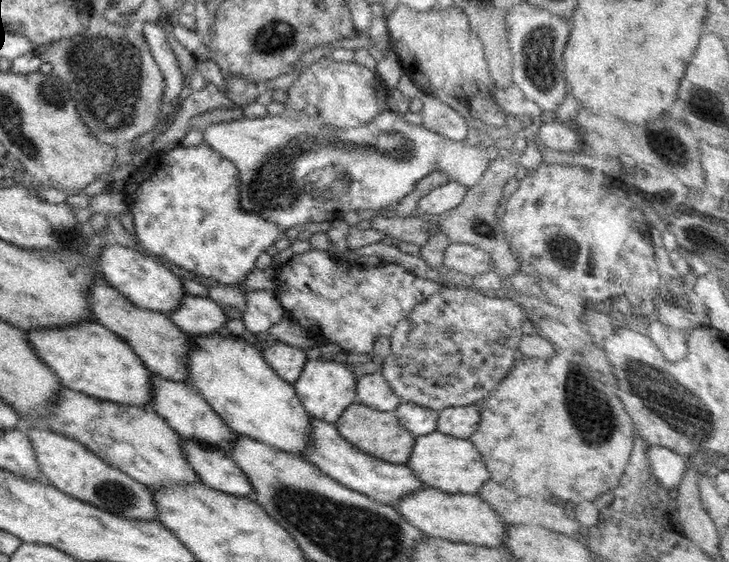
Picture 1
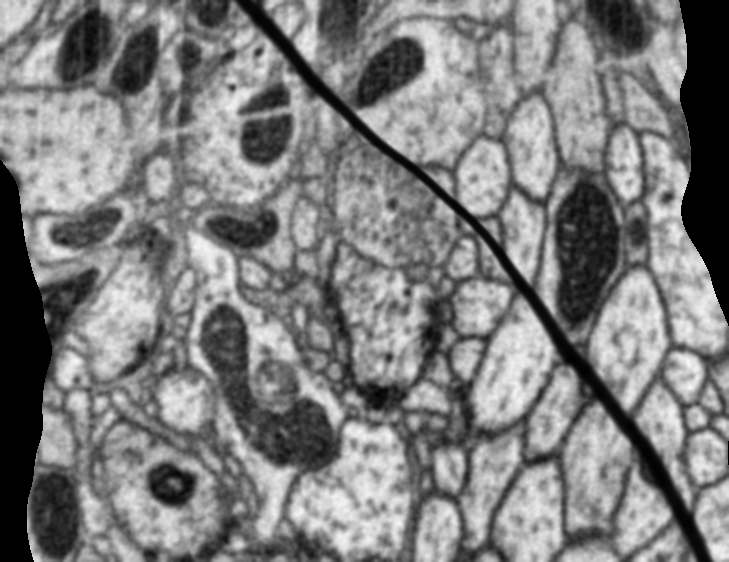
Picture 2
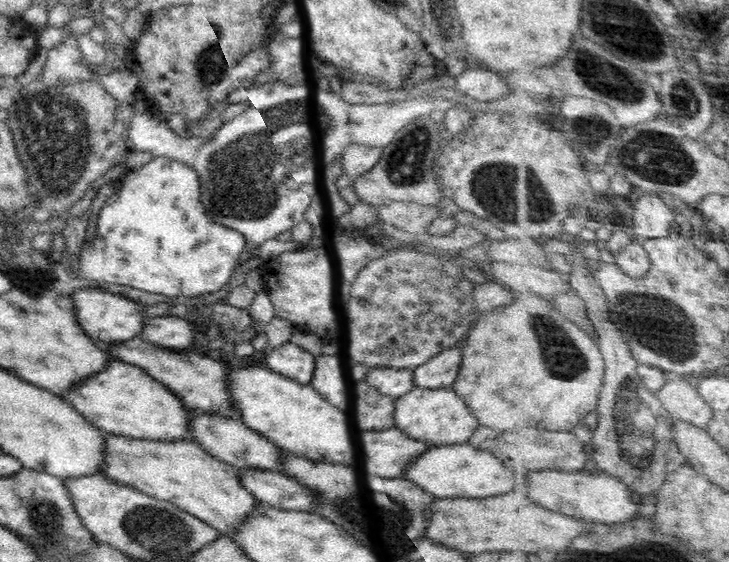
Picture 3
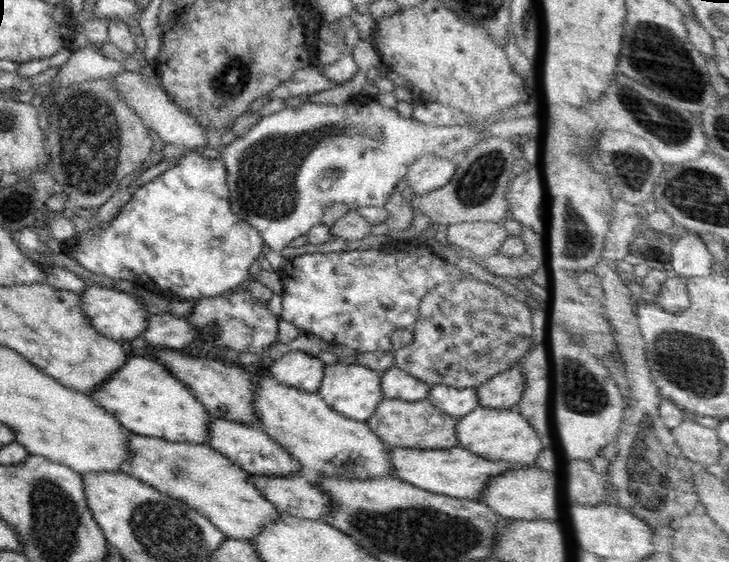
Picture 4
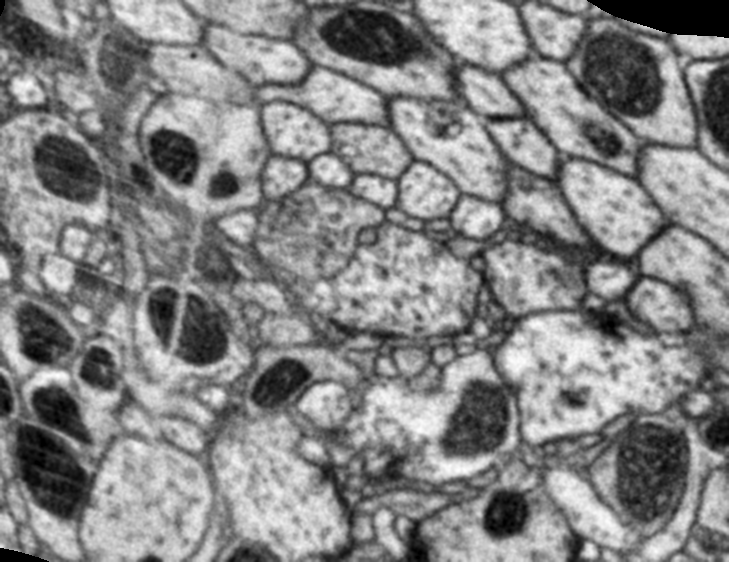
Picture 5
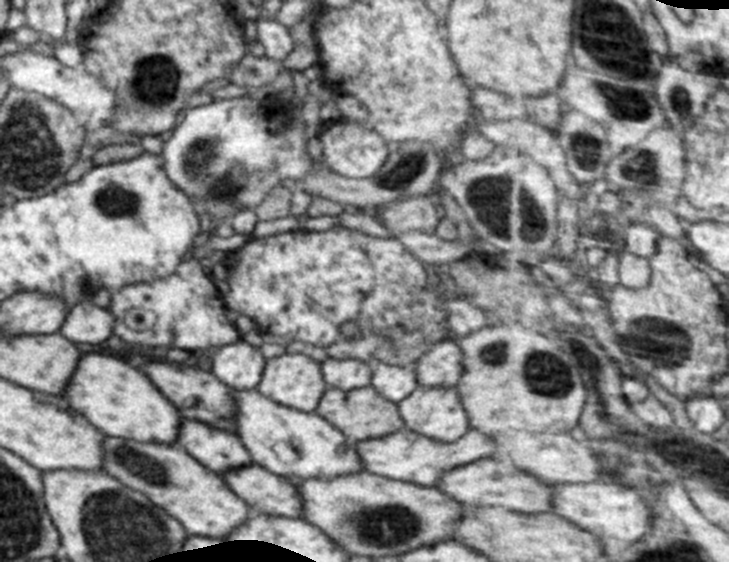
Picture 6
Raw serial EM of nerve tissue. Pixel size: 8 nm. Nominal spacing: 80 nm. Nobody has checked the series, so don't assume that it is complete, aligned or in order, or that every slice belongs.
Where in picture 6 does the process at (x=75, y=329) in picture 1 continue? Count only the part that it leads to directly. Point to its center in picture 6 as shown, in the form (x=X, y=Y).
(x=119, y=399)

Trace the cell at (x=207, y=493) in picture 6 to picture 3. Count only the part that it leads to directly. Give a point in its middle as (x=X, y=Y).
(x=178, y=470)

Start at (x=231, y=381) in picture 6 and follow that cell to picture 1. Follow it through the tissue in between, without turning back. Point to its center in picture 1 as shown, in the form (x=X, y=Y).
(x=287, y=361)

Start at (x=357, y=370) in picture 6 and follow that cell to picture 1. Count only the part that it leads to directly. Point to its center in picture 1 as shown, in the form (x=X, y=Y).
(x=373, y=391)

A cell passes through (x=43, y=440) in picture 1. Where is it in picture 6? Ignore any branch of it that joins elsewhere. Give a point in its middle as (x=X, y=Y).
(x=106, y=529)

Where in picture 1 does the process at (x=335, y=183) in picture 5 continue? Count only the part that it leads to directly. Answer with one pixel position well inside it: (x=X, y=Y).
(x=420, y=421)

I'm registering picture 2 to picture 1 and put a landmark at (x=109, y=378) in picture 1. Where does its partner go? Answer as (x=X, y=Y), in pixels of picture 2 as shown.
(x=539, y=519)

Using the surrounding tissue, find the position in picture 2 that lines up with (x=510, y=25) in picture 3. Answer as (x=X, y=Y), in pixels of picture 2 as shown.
(x=96, y=158)

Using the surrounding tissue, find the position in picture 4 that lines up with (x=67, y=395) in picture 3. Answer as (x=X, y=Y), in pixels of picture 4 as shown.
(x=77, y=386)

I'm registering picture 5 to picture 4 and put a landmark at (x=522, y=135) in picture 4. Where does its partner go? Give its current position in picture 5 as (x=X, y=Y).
(x=232, y=421)

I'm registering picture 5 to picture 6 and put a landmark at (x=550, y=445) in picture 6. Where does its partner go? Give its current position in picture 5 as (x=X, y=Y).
(x=182, y=84)

